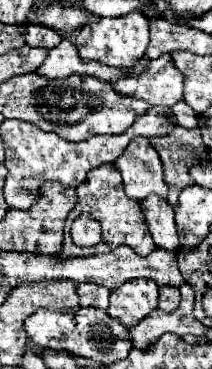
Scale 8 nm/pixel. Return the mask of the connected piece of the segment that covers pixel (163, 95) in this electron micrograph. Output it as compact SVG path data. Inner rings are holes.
M164 54L156 60L148 60L144 72L120 78L114 90L122 96L134 96L146 100L152 106L172 108L182 100L184 76L174 66L172 54Z

